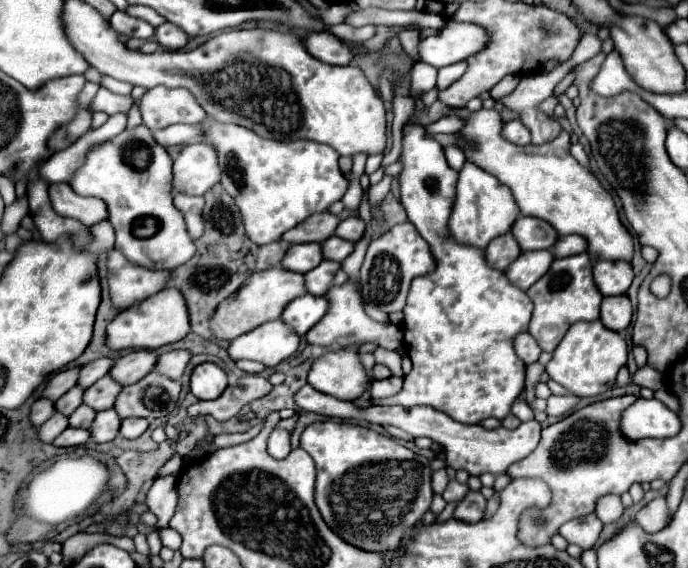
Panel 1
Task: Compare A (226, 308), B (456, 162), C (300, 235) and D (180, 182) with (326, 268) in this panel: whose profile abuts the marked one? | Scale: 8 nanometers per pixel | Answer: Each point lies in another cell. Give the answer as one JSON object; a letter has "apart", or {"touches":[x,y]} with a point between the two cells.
{"A":{"touches":[304,283]},"B":"apart","C":"apart","D":"apart"}

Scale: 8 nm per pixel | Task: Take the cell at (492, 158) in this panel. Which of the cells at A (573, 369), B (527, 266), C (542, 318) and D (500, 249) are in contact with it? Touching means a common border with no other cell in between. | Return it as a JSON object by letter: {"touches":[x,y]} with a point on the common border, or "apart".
{"A":"apart","B":"apart","C":{"touches":[589,257]},"D":"apart"}

